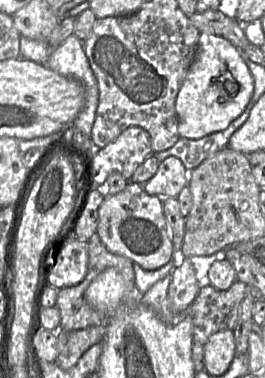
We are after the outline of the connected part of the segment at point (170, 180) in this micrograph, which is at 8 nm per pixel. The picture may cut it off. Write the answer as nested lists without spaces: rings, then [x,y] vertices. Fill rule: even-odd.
[[[169,156],[160,162],[156,174],[142,185],[149,195],[177,197],[188,184],[189,171],[183,162],[177,157]]]

